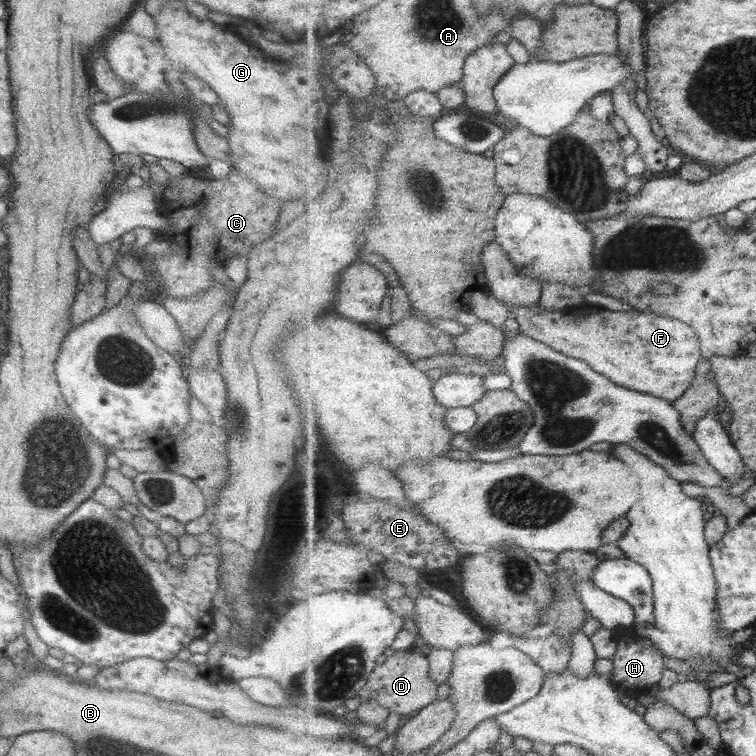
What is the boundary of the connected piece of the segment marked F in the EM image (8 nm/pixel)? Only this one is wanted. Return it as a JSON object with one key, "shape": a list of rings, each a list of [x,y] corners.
{"shape":[[[583,302],[581,305],[562,310],[547,310],[539,304],[511,308],[510,316],[516,318],[521,333],[531,336],[557,349],[566,355],[587,361],[596,372],[609,377],[617,384],[637,392],[644,392],[674,402],[681,398],[695,382],[699,363],[703,358],[701,340],[692,326],[683,320],[661,316],[660,313],[631,309],[629,311],[610,311]]]}

